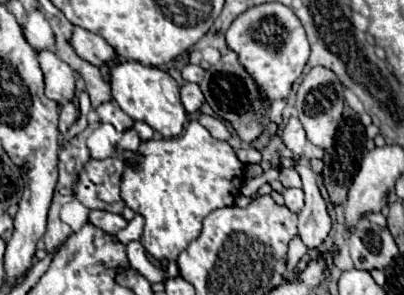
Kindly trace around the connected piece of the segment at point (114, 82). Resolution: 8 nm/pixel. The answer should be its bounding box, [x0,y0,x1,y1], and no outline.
[110,61,186,139]

